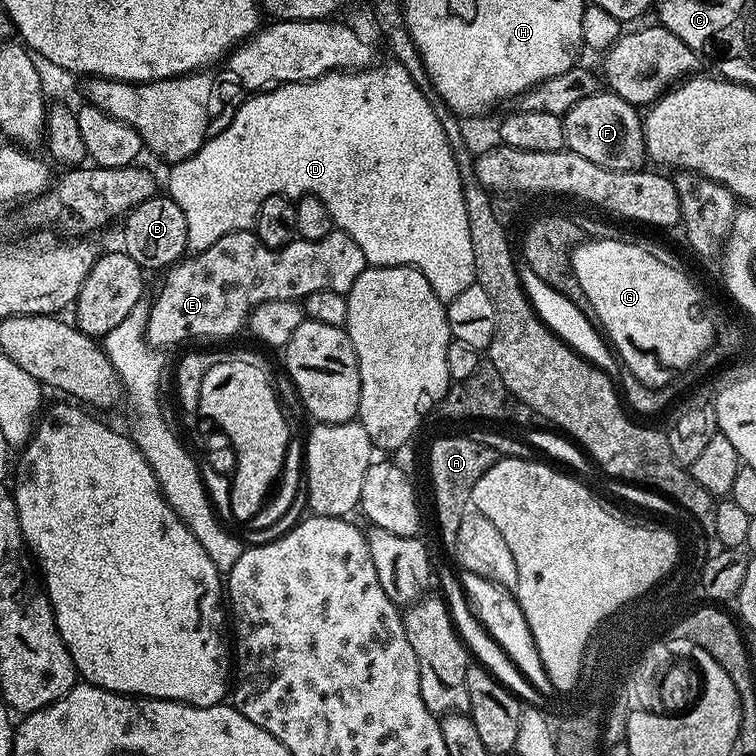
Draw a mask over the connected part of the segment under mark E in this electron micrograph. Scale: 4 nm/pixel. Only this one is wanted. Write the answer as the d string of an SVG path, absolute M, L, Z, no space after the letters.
M245 230L242 232L231 232L222 238L218 238L218 242L214 242L214 246L210 246L206 250L189 255L187 258L181 259L175 266L167 269L168 277L164 280L164 285L160 288L160 293L156 296L156 301L150 304L148 308L148 330L147 337L149 344L153 348L163 349L163 344L176 344L179 340L188 340L191 336L232 336L239 328L243 329L246 324L246 317L253 308L262 302L270 302L271 300L295 300L303 301L304 297L314 294L314 290L334 290L347 294L354 286L354 282L364 273L366 261L362 254L362 246L358 246L358 242L354 242L352 236L347 236L343 230L333 230L330 234L326 234L326 238L318 238L317 240L294 239L284 248L271 248L266 246L260 239L256 237L255 231Z

